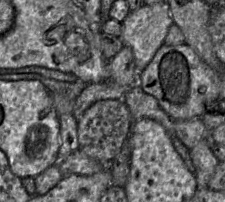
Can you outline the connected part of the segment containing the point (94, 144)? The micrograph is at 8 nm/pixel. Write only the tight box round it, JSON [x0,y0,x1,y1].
[77,99,133,162]

